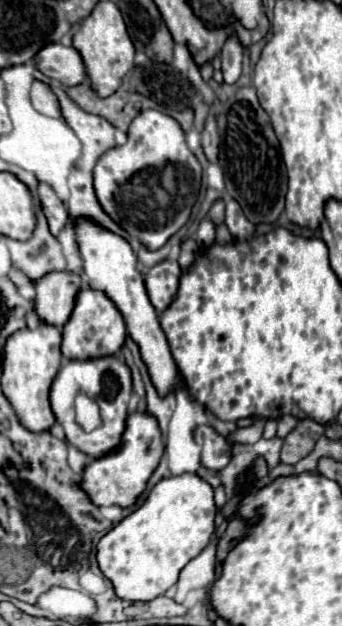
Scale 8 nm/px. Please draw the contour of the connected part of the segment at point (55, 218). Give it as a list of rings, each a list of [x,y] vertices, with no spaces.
[[[39,183],[39,197],[41,197],[43,213],[45,213],[47,221],[49,221],[49,229],[57,237],[63,231],[63,227],[67,225],[67,221],[69,221],[67,207],[47,183]]]

